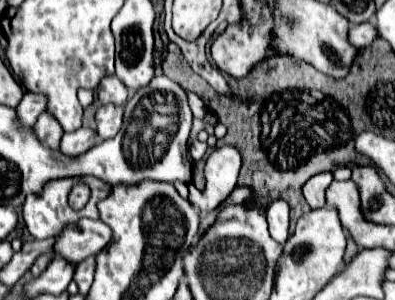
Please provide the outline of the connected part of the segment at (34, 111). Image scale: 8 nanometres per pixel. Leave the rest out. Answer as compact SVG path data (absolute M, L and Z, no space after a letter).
M25 93L21 103L17 105L17 119L23 127L33 127L35 119L45 111L47 107L47 99L43 95L35 95L35 93Z

